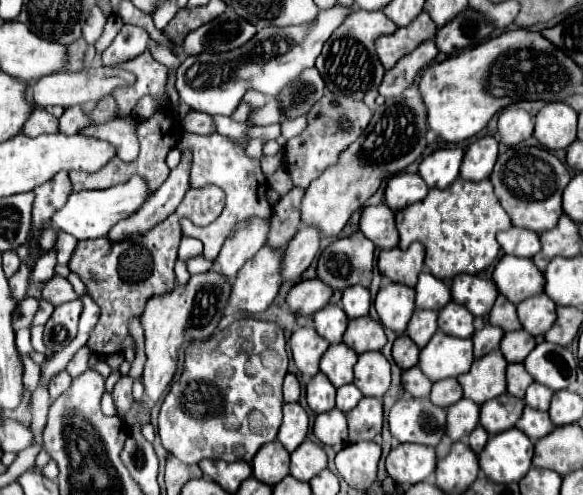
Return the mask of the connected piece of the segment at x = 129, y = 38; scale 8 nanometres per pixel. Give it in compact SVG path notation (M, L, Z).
M124 24L118 32L118 36L112 40L112 44L102 52L102 64L120 64L130 58L136 58L142 54L150 44L150 36L146 28L134 26L134 24Z

